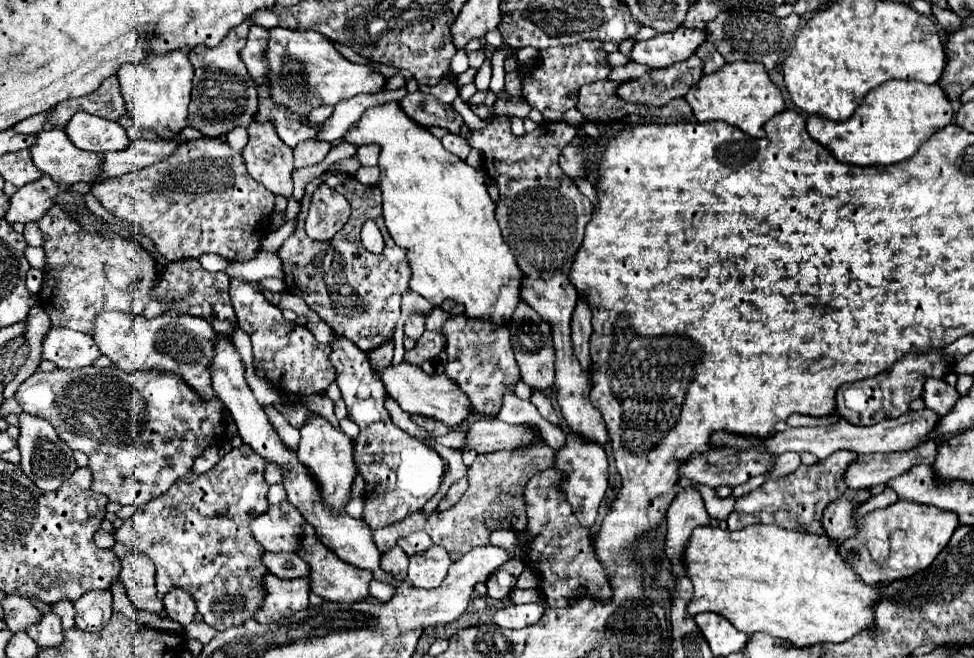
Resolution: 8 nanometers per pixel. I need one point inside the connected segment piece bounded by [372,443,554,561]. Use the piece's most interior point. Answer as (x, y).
(495, 499)

